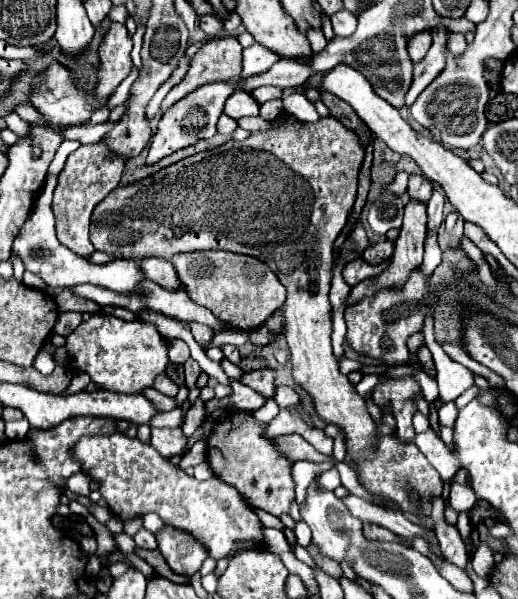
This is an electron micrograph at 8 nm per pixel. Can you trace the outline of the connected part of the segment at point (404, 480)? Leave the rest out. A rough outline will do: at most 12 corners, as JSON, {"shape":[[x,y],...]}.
{"shape":[[333,116],[115,188],[91,244],[249,254],[287,288],[293,378],[359,482],[411,512],[439,472],[331,350],[333,244],[365,146]]}

